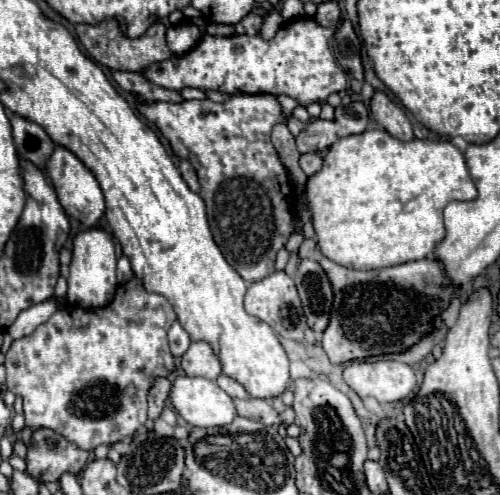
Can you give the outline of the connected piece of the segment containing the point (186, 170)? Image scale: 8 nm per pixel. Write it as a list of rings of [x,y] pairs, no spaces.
[[[182,160],[182,162],[180,162],[180,174],[182,174],[184,182],[188,184],[188,188],[190,188],[192,192],[198,192],[198,190],[200,190],[200,186],[198,186],[198,176],[196,176],[196,172],[194,172],[194,168],[190,166],[188,160]]]

